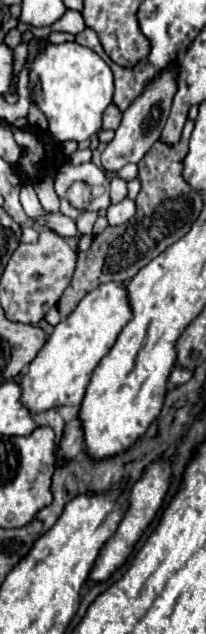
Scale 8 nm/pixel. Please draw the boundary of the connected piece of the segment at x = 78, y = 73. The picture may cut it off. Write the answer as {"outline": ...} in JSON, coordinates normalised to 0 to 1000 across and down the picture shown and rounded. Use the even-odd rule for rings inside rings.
{"outline":[[[238,66],[218,79],[160,91],[141,129],[189,142],[150,161],[218,180],[238,205],[286,224],[403,224],[490,205],[490,183],[549,158],[549,117],[442,76],[374,66]]]}

